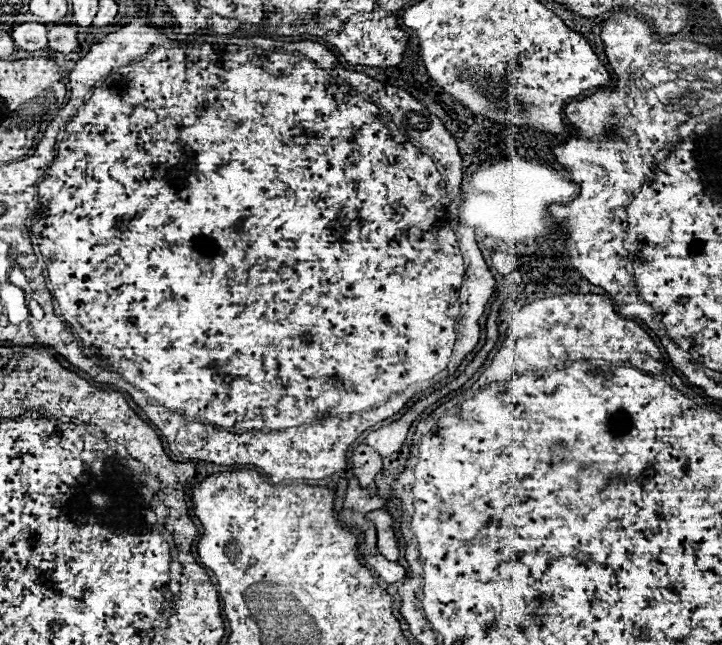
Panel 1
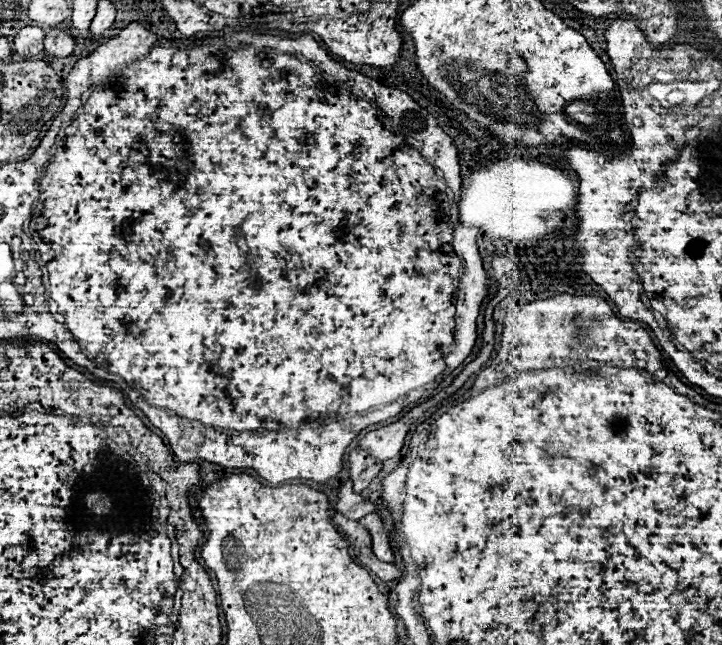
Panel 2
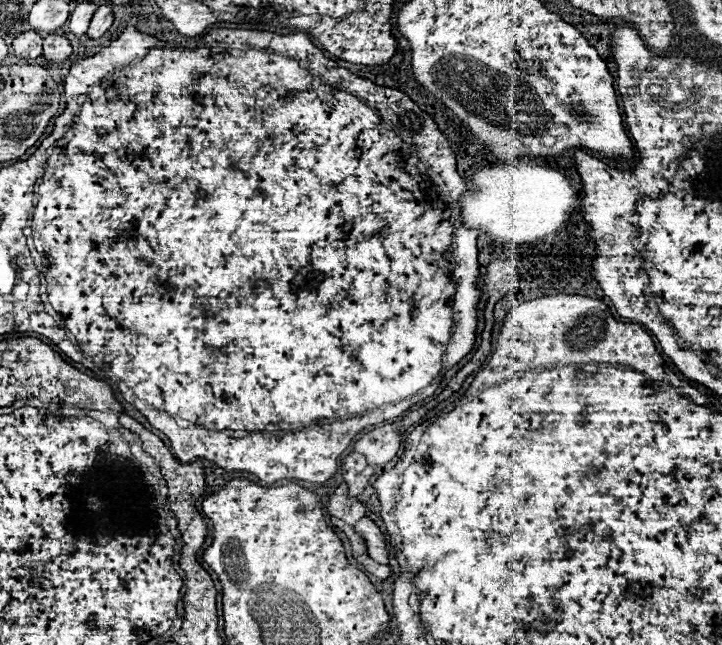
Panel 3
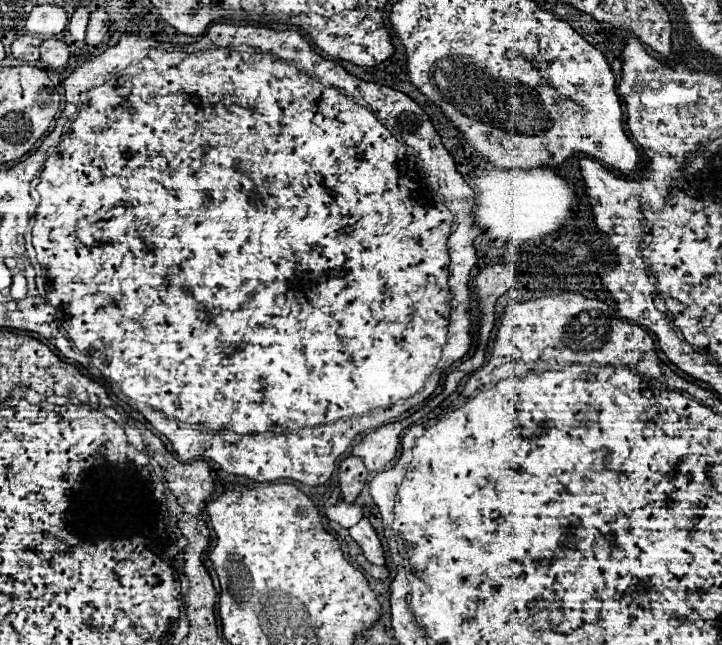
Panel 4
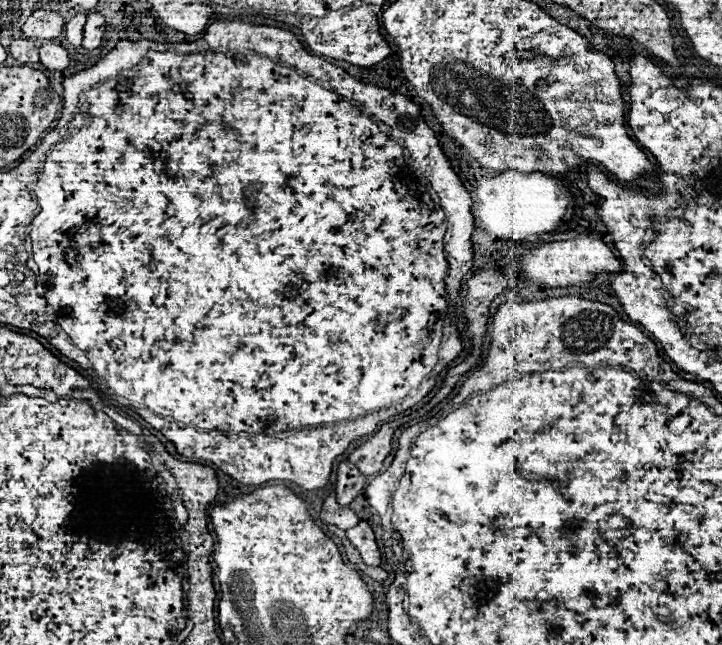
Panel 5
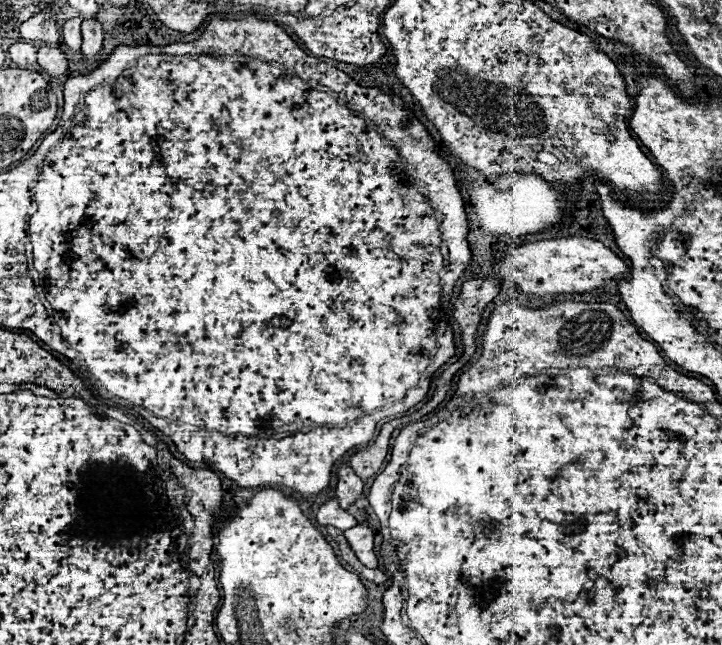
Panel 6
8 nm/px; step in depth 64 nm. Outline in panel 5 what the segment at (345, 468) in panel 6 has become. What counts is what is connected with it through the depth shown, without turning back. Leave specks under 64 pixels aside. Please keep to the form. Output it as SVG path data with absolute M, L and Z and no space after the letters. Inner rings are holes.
M350 460L340 462L338 466L338 482L336 482L336 494L338 502L342 506L348 506L364 488L366 476L358 470L358 466Z

